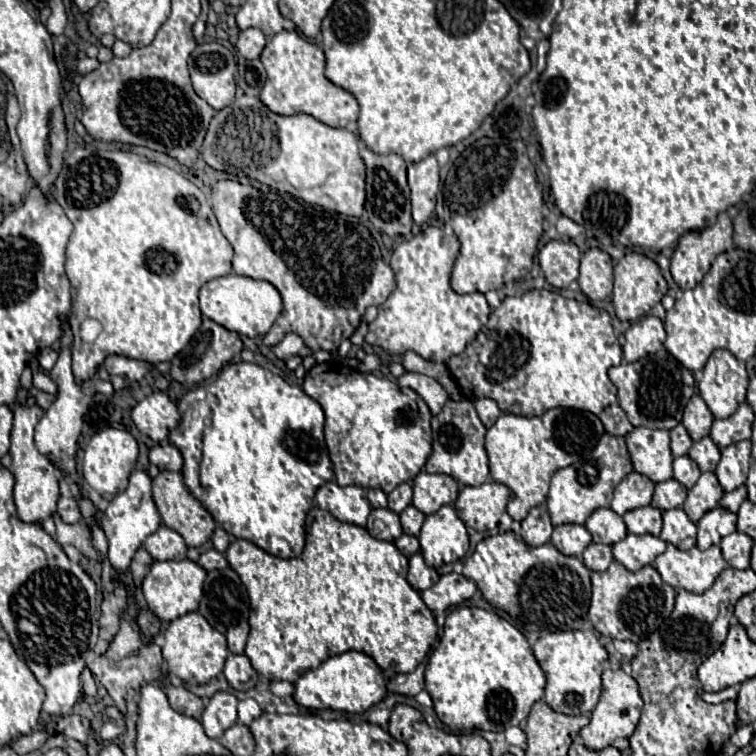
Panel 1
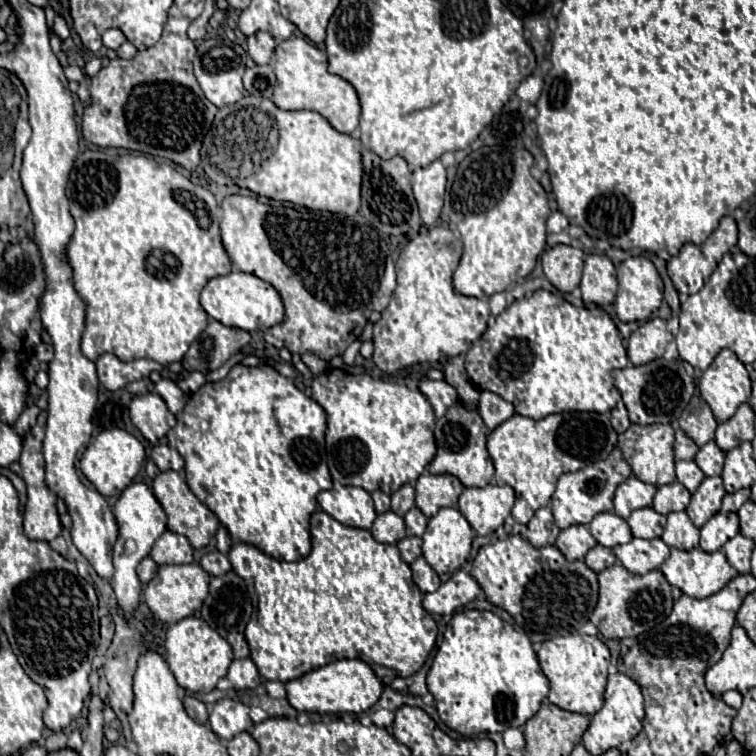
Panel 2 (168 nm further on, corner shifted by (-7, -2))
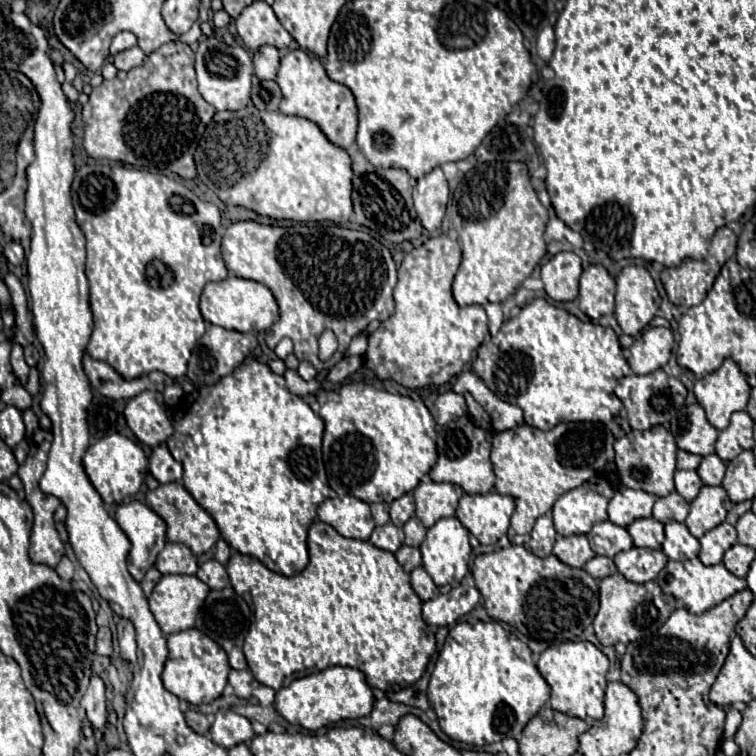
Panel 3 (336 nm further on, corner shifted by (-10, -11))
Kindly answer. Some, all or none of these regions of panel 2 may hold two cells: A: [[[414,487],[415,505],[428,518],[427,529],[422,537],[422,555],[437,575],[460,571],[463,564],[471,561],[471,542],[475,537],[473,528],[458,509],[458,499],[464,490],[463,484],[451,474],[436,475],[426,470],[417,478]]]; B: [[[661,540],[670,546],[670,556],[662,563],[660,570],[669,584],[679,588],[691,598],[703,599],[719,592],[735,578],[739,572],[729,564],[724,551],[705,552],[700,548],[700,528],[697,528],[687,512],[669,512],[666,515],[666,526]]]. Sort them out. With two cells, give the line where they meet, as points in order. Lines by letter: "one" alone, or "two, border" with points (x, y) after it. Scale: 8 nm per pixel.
A: two, border (457, 507), (441, 507), (428, 518)
B: two, border (699, 547), (690, 550), (678, 549), (676, 547), (670, 548)

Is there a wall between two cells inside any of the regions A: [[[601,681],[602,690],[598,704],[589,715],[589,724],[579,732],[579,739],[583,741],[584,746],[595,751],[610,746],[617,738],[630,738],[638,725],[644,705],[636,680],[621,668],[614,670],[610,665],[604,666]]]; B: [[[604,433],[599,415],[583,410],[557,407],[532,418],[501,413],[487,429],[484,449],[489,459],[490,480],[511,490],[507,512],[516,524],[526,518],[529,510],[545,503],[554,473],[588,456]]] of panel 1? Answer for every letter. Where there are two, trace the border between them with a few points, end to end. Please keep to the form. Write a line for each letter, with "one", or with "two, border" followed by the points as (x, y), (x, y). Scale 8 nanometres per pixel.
A: one
B: one

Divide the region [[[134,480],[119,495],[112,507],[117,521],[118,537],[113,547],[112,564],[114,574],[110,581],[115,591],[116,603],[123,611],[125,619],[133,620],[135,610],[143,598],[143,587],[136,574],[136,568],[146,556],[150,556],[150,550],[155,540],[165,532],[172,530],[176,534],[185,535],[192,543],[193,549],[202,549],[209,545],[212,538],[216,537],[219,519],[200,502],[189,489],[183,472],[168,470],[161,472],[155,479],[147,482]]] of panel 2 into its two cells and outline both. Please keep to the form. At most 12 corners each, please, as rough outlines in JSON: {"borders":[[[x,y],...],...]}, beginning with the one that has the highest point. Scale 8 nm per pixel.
{"borders":[[[183,472],[150,484],[168,530],[193,549],[208,546],[219,519],[189,489]],[[149,482],[112,507],[118,537],[110,581],[125,619],[143,598],[136,568],[168,530]]]}

